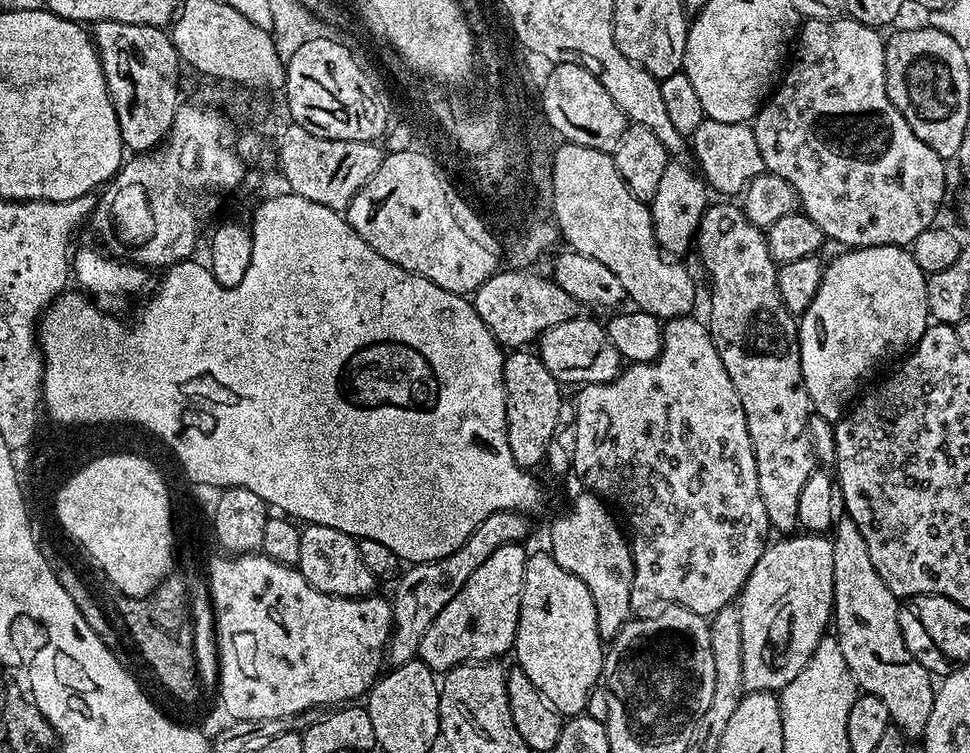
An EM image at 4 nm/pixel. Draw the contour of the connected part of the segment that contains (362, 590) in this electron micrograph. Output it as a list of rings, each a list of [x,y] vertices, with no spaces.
[[[317,524],[307,525],[300,537],[302,546],[298,553],[298,567],[310,586],[331,596],[371,596],[377,591],[377,578],[370,574],[366,562],[362,562],[357,537]]]

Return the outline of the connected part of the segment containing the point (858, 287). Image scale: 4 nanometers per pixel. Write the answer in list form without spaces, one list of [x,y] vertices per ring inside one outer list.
[[[899,244],[890,246],[870,246],[869,248],[854,248],[841,251],[841,256],[836,256],[832,261],[827,261],[822,282],[818,286],[818,294],[810,302],[810,306],[804,311],[803,316],[799,317],[798,327],[800,330],[800,357],[802,358],[802,378],[808,391],[810,408],[815,415],[829,422],[836,422],[845,415],[846,407],[844,403],[851,398],[852,392],[860,388],[860,380],[867,376],[872,376],[876,372],[876,367],[880,363],[888,364],[891,360],[899,361],[901,357],[912,351],[916,343],[922,338],[922,334],[927,330],[930,323],[930,313],[928,310],[928,281],[926,273],[914,262],[911,251],[907,247]]]

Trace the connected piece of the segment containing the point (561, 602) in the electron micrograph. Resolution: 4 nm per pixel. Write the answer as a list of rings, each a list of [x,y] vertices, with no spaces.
[[[547,551],[529,555],[520,617],[514,645],[515,663],[554,702],[561,716],[581,715],[591,692],[601,683],[606,663],[606,644],[598,628],[594,598],[586,583],[562,569]]]

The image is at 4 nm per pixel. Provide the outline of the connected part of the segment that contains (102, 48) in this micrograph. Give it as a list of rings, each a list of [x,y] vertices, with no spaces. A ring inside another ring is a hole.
[[[113,20],[95,21],[90,35],[102,62],[106,86],[112,99],[114,114],[118,118],[118,130],[122,134],[125,149],[132,154],[143,154],[159,148],[167,140],[176,110],[182,103],[179,84],[182,61],[172,44],[171,35],[163,28]]]

